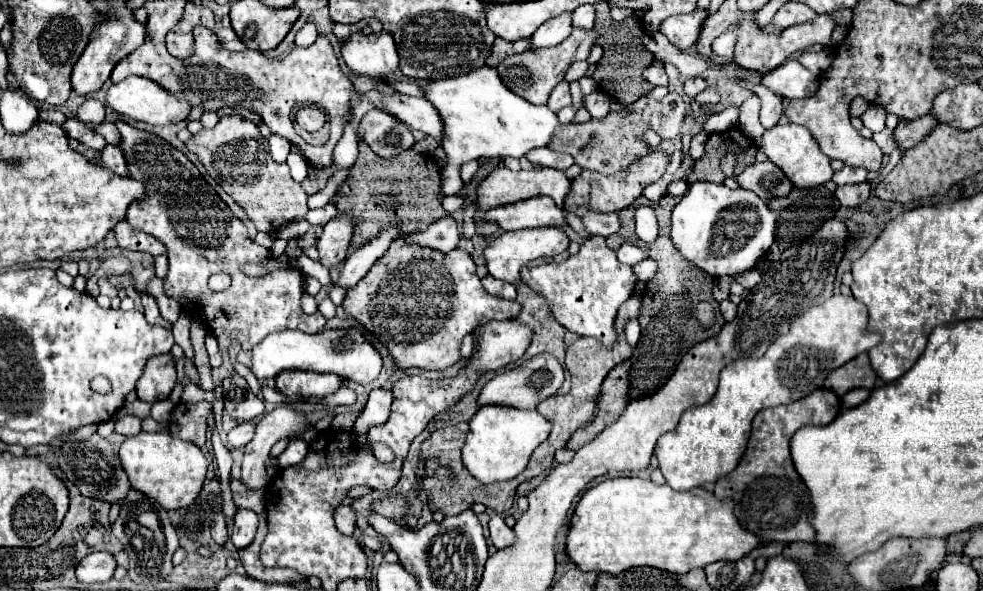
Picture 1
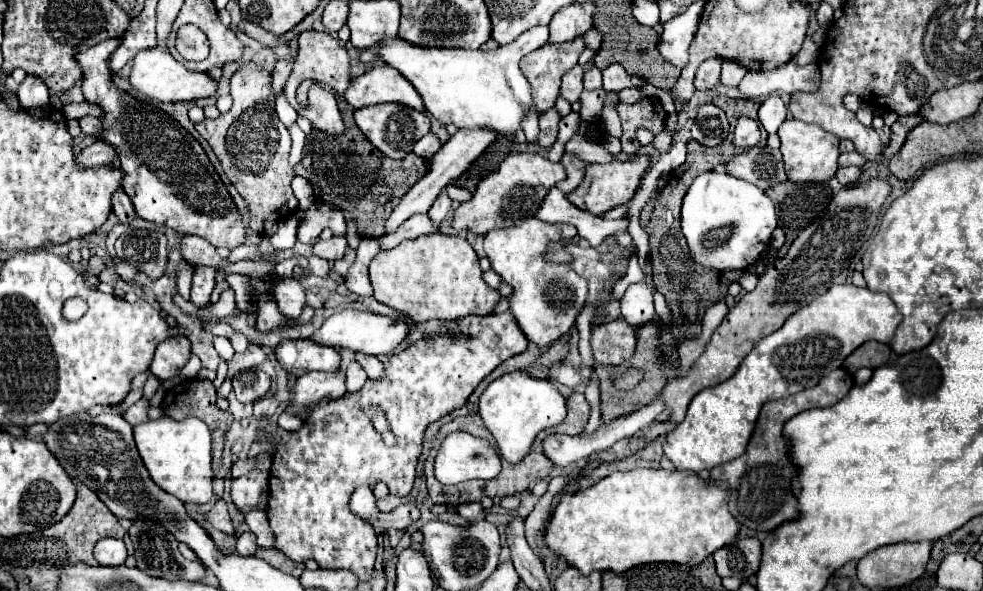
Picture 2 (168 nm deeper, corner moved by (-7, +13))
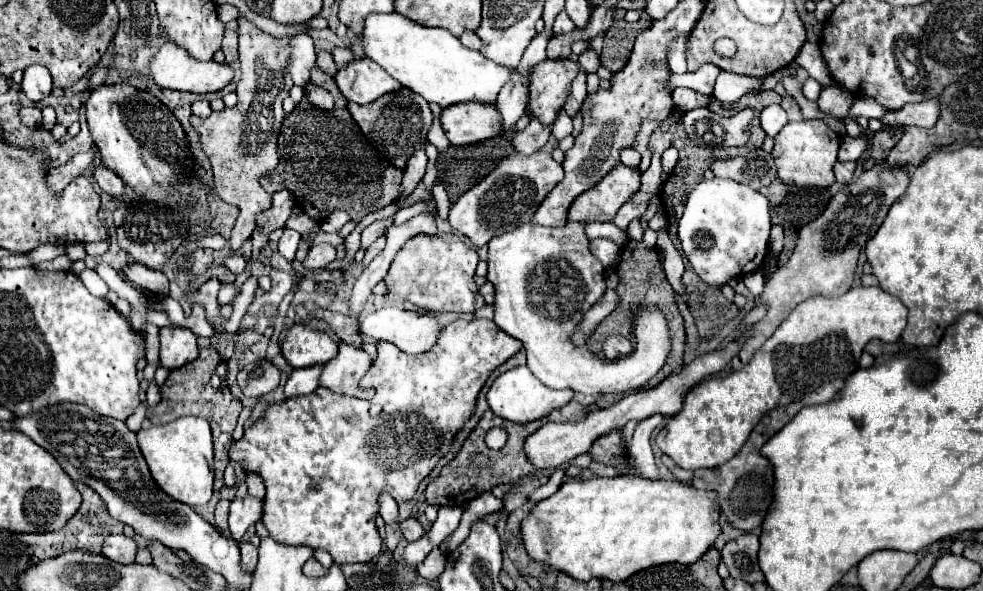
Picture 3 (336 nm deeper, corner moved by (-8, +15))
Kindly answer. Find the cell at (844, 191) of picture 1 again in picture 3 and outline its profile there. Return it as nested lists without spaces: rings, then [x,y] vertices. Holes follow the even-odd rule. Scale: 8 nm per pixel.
[[[838,162],[834,166],[834,174],[836,174],[836,180],[840,184],[850,184],[852,178],[854,178],[854,170],[856,170],[856,162]]]

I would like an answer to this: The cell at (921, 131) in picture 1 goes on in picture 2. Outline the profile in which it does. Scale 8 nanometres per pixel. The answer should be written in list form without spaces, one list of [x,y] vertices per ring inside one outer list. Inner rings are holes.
[[[911,114],[911,116],[905,116],[905,118],[903,118],[903,116],[897,118],[897,122],[891,126],[891,140],[889,140],[889,144],[885,146],[885,150],[883,150],[883,158],[885,158],[885,160],[893,158],[893,156],[901,150],[907,132],[909,132],[911,128],[915,128],[917,124],[921,124],[921,122],[923,122],[923,120],[921,120],[917,114]]]

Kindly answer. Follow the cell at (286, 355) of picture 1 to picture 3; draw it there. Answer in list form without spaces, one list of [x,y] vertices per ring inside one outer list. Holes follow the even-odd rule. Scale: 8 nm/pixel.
[[[390,306],[390,308],[382,308],[382,310],[376,310],[374,314],[366,316],[360,322],[360,334],[370,336],[376,342],[380,342],[380,340],[390,342],[406,354],[416,354],[416,352],[426,352],[428,348],[432,348],[432,344],[436,342],[436,336],[440,334],[440,324],[434,314],[416,312],[416,310],[400,310],[396,306]]]

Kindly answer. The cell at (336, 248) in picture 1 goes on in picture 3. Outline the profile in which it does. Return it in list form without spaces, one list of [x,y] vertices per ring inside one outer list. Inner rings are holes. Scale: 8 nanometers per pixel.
[[[322,242],[322,244],[316,244],[308,250],[304,266],[306,268],[324,268],[334,260],[336,260],[336,248],[332,244]]]

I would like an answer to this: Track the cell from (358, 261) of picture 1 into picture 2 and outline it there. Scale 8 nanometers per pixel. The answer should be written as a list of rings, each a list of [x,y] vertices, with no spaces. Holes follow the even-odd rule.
[[[459,130],[447,144],[443,144],[441,148],[439,148],[439,152],[431,158],[431,170],[425,174],[425,178],[421,178],[405,196],[403,196],[403,200],[399,202],[399,206],[391,212],[391,216],[387,218],[387,232],[393,232],[393,230],[397,230],[409,216],[413,216],[413,214],[425,214],[429,208],[431,208],[431,204],[435,202],[435,198],[439,196],[439,192],[453,180],[453,178],[457,178],[457,176],[461,176],[465,170],[467,170],[467,166],[479,156],[479,154],[483,154],[485,152],[485,148],[493,142],[497,138],[497,134],[495,134],[495,130]]]

